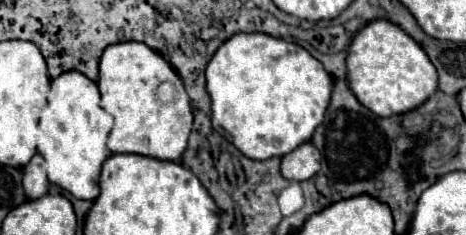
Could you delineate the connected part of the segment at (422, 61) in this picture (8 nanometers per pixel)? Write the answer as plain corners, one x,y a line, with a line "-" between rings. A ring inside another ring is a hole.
387,19
369,21
355,35
347,55
347,81
359,103
381,117
407,113
437,91
437,71
423,47

